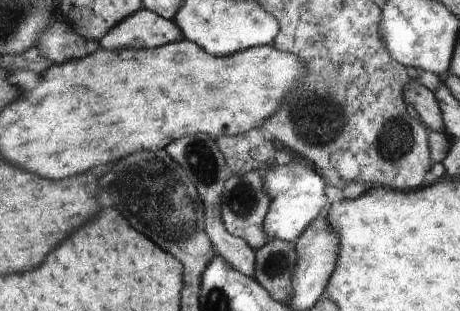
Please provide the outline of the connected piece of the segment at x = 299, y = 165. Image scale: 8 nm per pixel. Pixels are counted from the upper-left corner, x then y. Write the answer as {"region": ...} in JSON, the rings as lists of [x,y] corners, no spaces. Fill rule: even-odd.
{"region":[[[301,161],[288,165],[275,163],[269,167],[265,171],[265,191],[266,197],[270,199],[270,207],[265,215],[264,226],[270,239],[278,238],[296,243],[314,221],[324,218],[333,206],[327,191],[329,185],[322,170],[316,171],[313,166],[307,167]]]}

